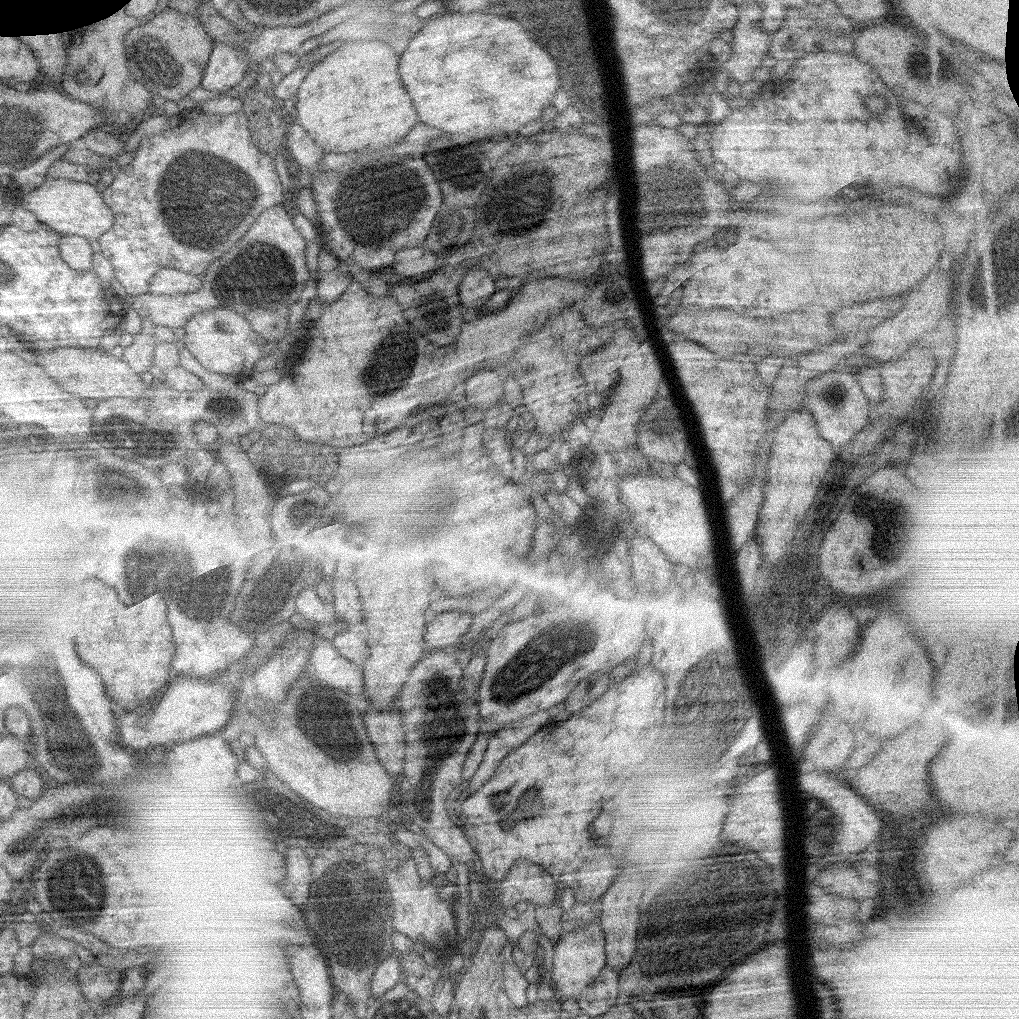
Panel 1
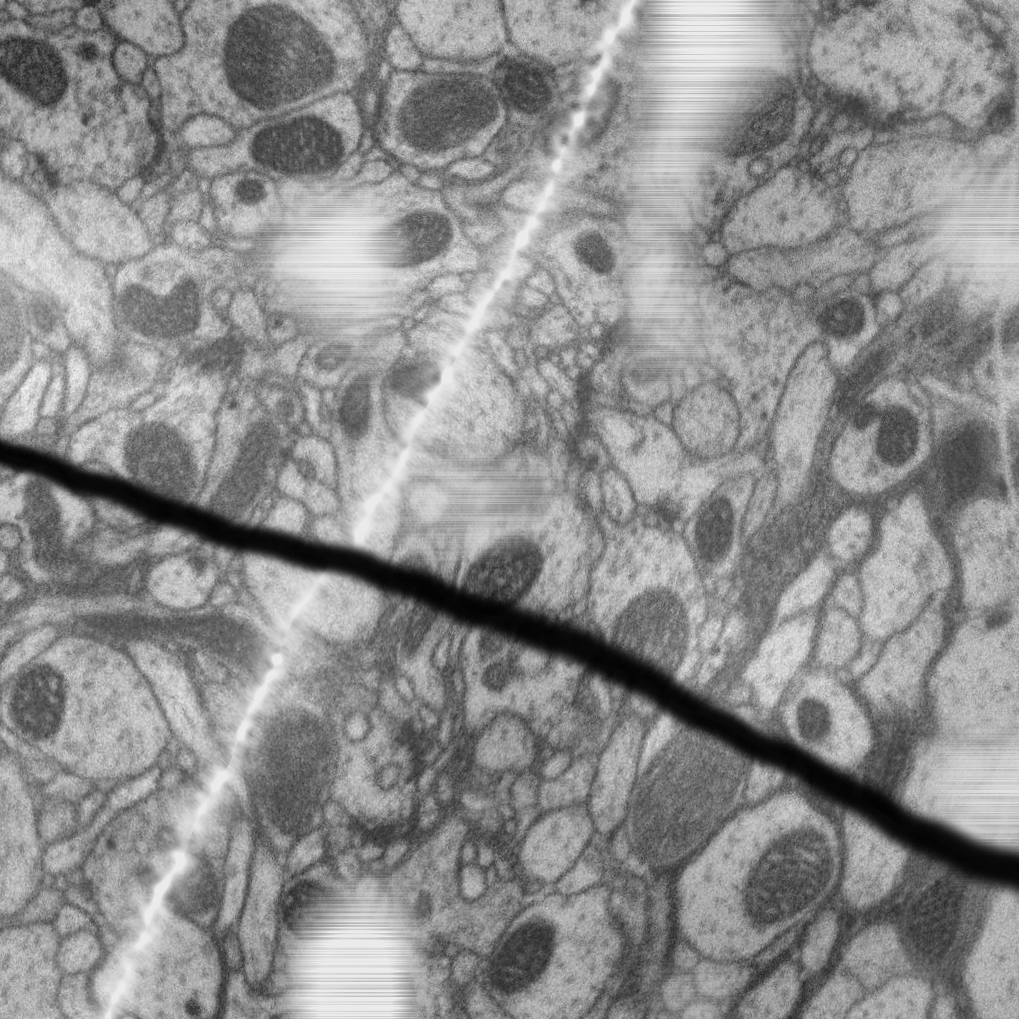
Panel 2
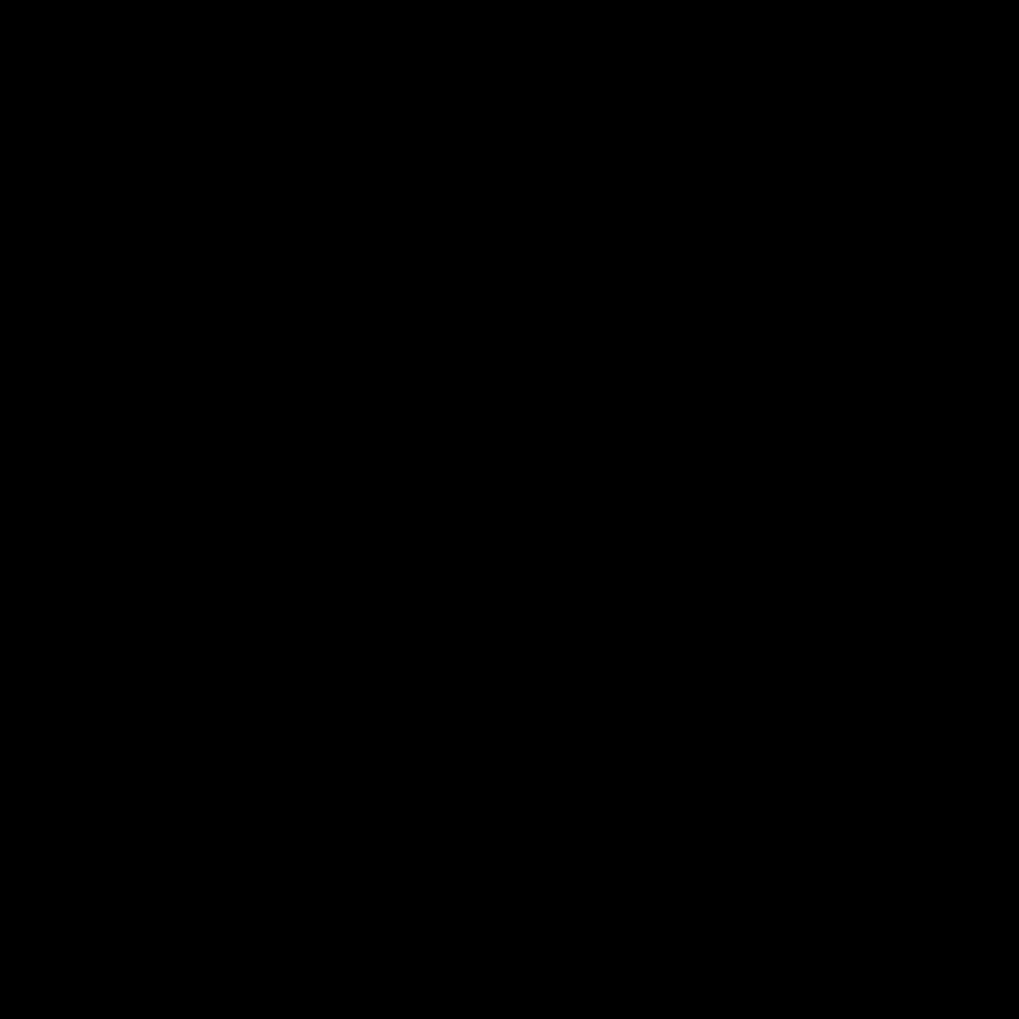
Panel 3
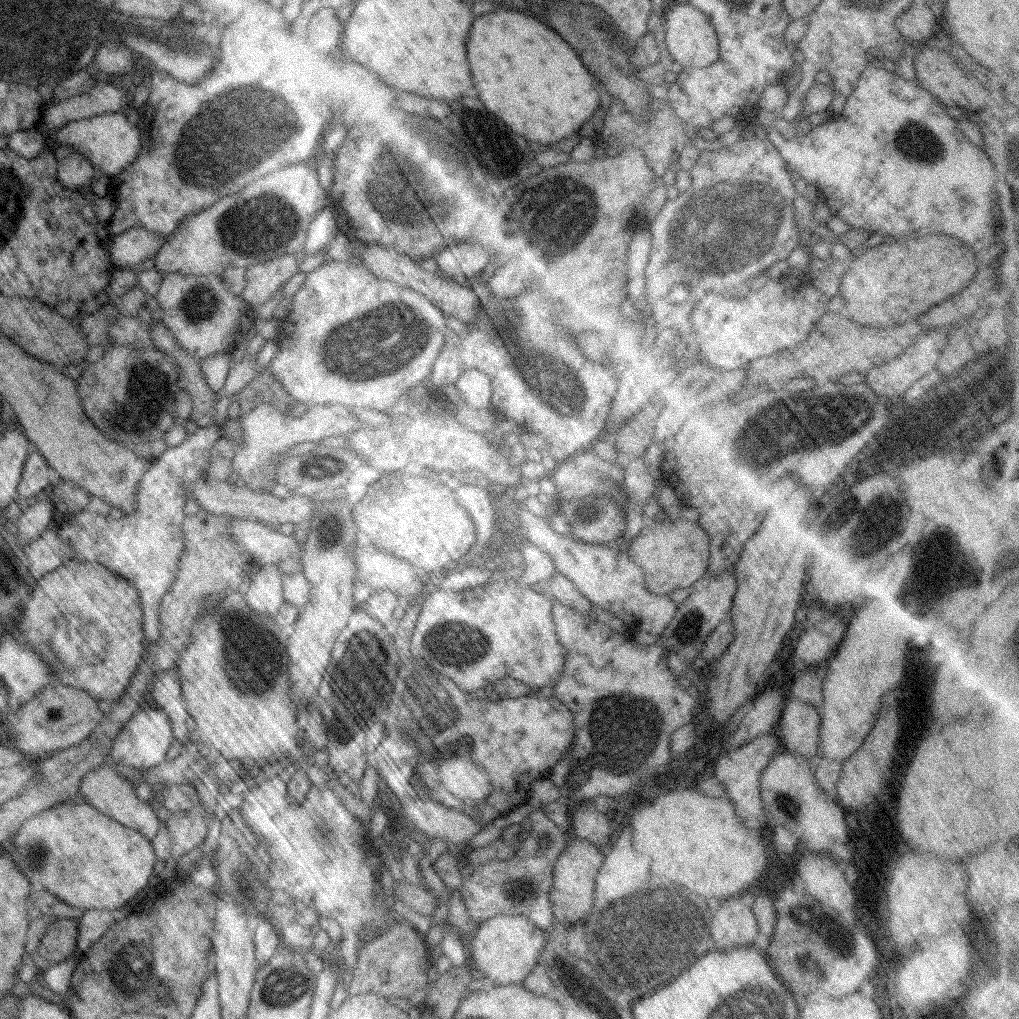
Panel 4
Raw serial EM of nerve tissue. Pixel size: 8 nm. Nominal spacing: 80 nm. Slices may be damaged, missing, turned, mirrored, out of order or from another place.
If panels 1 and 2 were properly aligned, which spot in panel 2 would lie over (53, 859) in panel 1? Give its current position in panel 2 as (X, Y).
(17, 664)

